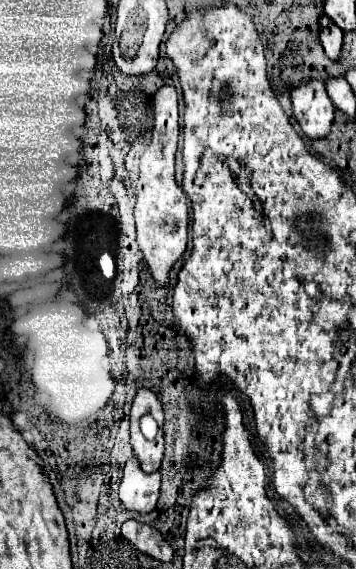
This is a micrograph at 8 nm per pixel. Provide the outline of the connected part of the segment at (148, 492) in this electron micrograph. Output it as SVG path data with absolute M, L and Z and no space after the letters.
M131 456L123 468L123 480L119 486L119 498L127 510L151 512L157 506L161 486L161 472L145 474L139 460Z

